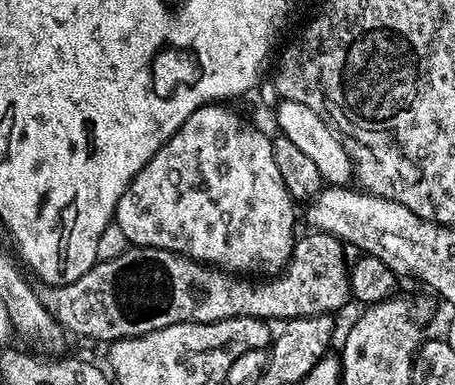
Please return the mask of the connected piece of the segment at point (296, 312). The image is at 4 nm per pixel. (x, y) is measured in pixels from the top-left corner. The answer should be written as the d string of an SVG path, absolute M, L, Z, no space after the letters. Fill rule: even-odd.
M313 231L312 233L308 233L309 235L305 235L296 240L293 245L293 251L289 254L289 261L285 264L283 270L280 273L274 274L272 277L266 278L269 279L266 283L252 283L252 278L249 277L238 277L236 274L223 271L220 267L215 267L212 265L206 265L204 263L198 263L195 259L189 259L185 255L176 255L173 251L168 251L167 249L159 249L158 247L135 247L130 246L129 250L124 251L123 253L119 253L119 257L115 257L111 261L99 261L97 264L90 269L87 273L83 273L83 277L79 277L79 281L71 281L67 285L63 285L62 287L51 287L46 286L44 290L40 292L42 305L46 307L50 311L50 313L58 320L58 322L64 327L65 331L68 332L70 336L73 335L82 335L85 339L105 339L104 341L112 341L114 339L130 339L131 337L139 337L140 335L146 335L147 333L155 333L159 329L167 329L167 325L179 325L180 323L210 323L211 321L223 321L224 319L234 319L235 317L252 317L252 319L259 319L262 321L274 321L273 319L277 319L276 321L284 321L286 319L298 319L299 317L311 317L312 315L328 315L330 313L337 313L337 310L340 309L341 306L344 305L345 302L350 302L351 296L349 293L349 268L350 264L345 263L345 251L347 252L346 244L342 243L341 240L337 239L333 235L328 235L327 233L323 233L322 231Z

